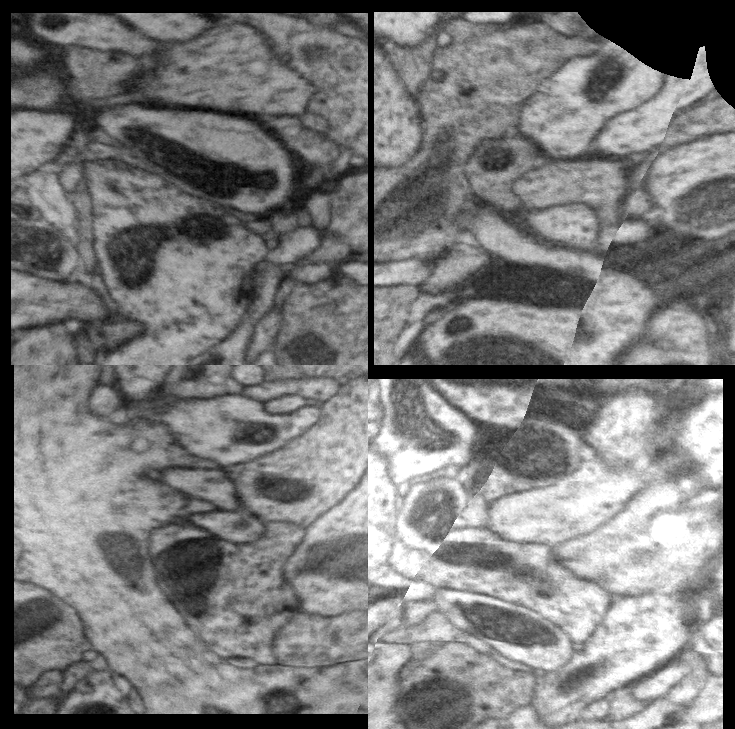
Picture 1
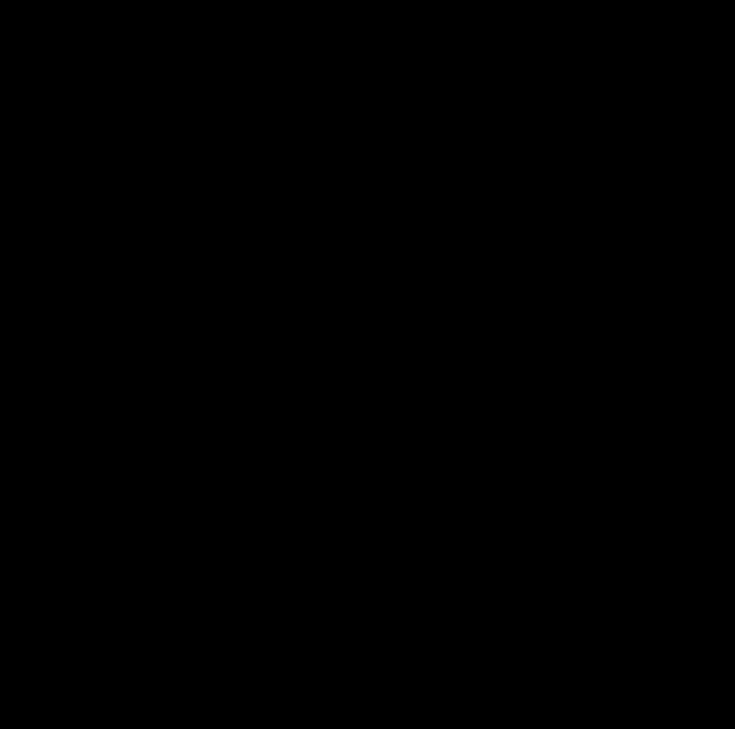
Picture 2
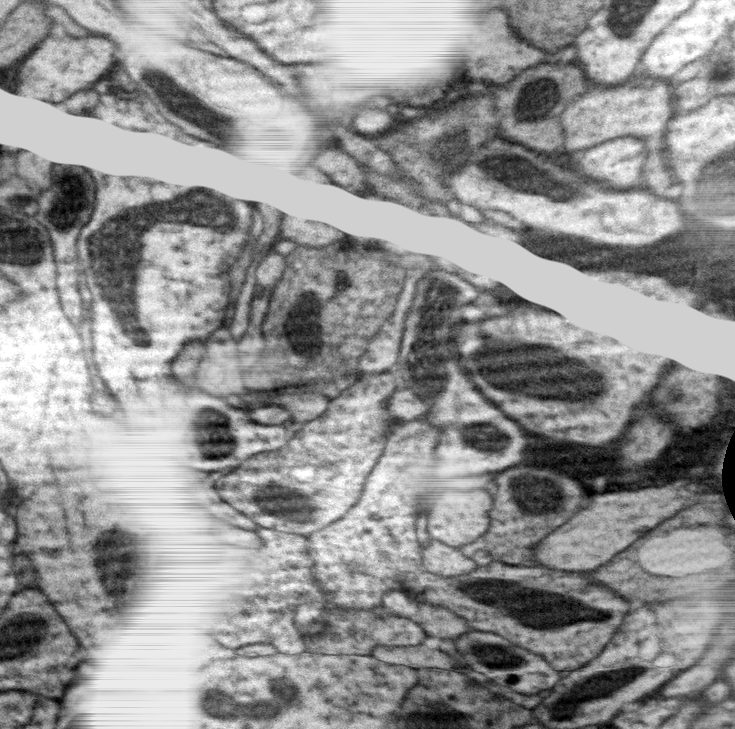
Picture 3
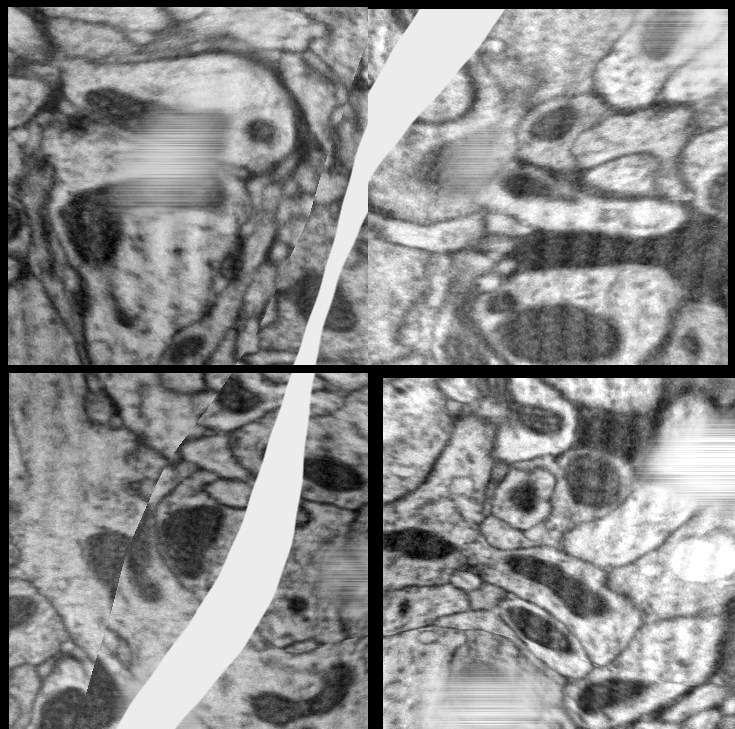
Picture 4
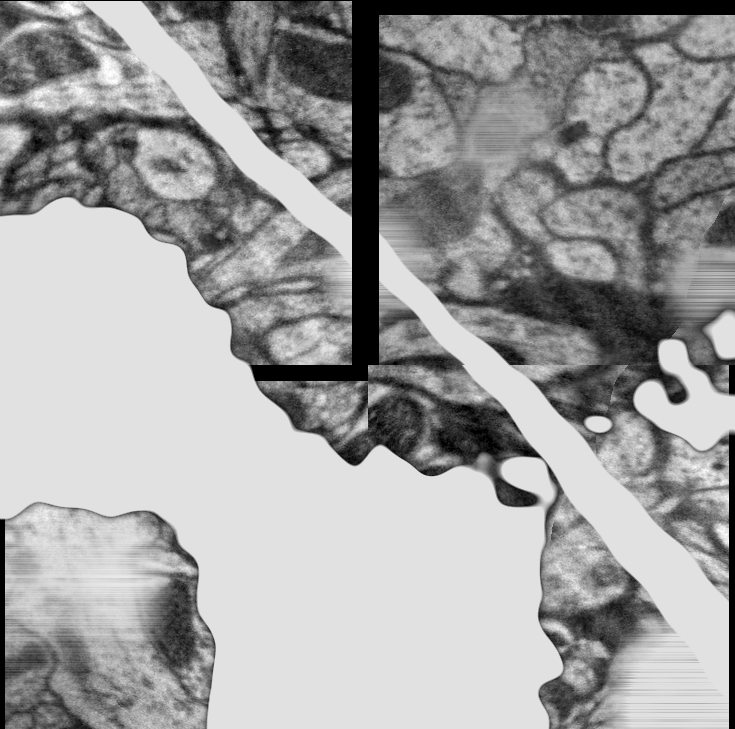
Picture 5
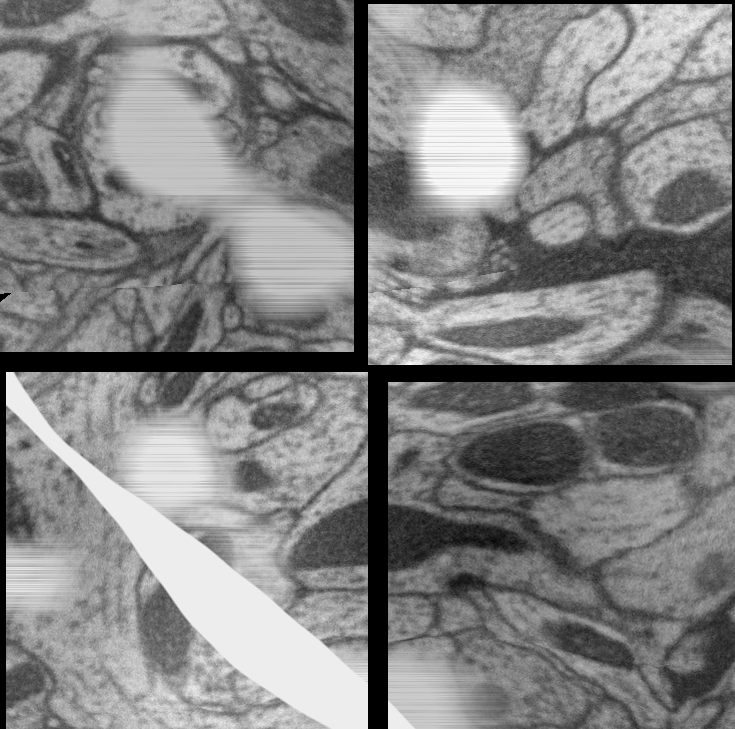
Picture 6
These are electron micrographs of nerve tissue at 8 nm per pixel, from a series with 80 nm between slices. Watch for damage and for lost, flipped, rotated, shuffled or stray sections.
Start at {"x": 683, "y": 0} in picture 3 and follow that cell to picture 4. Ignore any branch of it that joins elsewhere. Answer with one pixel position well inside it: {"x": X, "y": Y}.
{"x": 668, "y": 33}

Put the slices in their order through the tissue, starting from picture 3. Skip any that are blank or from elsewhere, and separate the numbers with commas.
3, 4, 1, 6, 5

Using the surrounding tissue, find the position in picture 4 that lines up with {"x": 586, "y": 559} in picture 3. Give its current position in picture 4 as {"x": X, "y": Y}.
{"x": 624, "y": 555}

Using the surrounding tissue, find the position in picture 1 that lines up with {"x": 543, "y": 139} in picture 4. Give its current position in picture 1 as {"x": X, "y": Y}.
{"x": 490, "y": 169}

